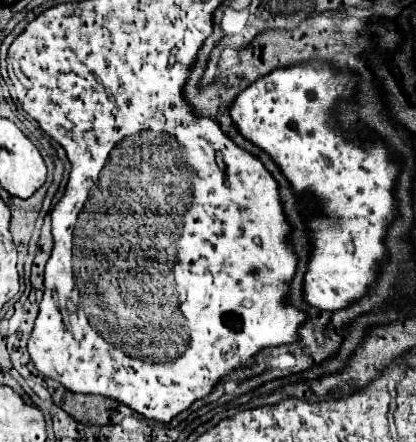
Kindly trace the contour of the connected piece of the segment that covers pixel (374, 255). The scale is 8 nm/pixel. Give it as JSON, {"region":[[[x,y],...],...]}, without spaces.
{"region":[[[303,63],[303,65],[295,65],[295,67],[287,67],[287,69],[277,69],[273,73],[269,73],[267,77],[261,77],[259,81],[255,81],[251,87],[247,87],[231,105],[229,109],[229,115],[239,131],[239,135],[243,135],[247,141],[251,141],[253,145],[257,145],[259,149],[263,149],[271,161],[275,165],[279,165],[281,173],[285,175],[285,179],[289,181],[297,201],[299,201],[299,211],[303,215],[303,221],[305,221],[305,229],[307,229],[307,237],[309,237],[309,243],[311,243],[311,251],[309,251],[309,263],[307,263],[307,271],[305,271],[305,277],[303,277],[303,301],[319,311],[335,311],[335,309],[343,309],[347,305],[351,305],[353,301],[361,299],[363,295],[367,295],[369,291],[369,285],[375,281],[375,267],[377,263],[387,255],[385,247],[383,247],[383,237],[387,233],[387,219],[391,219],[391,183],[395,183],[395,167],[391,167],[391,163],[387,163],[387,149],[385,145],[381,143],[367,143],[365,147],[361,147],[359,143],[353,143],[353,141],[347,141],[343,135],[347,135],[345,131],[341,131],[333,117],[331,117],[331,111],[337,103],[337,99],[341,95],[349,95],[355,87],[355,81],[357,77],[355,75],[343,75],[343,73],[337,73],[333,71],[329,65],[323,65],[323,63]]]}

